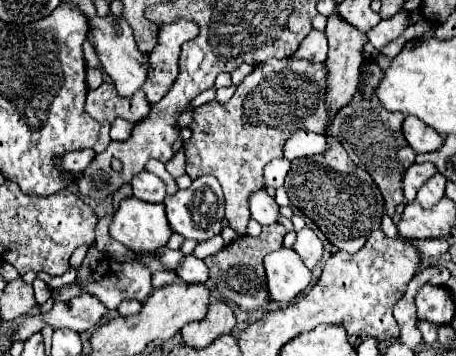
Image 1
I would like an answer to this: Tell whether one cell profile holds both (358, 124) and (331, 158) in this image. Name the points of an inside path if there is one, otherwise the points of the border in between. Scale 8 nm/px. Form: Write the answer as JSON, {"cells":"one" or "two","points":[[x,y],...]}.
{"cells":"two","points":[[326,134],[337,138],[347,151],[347,154],[353,159],[353,162],[371,175],[371,178],[373,178],[383,195],[386,208],[385,214]]}

